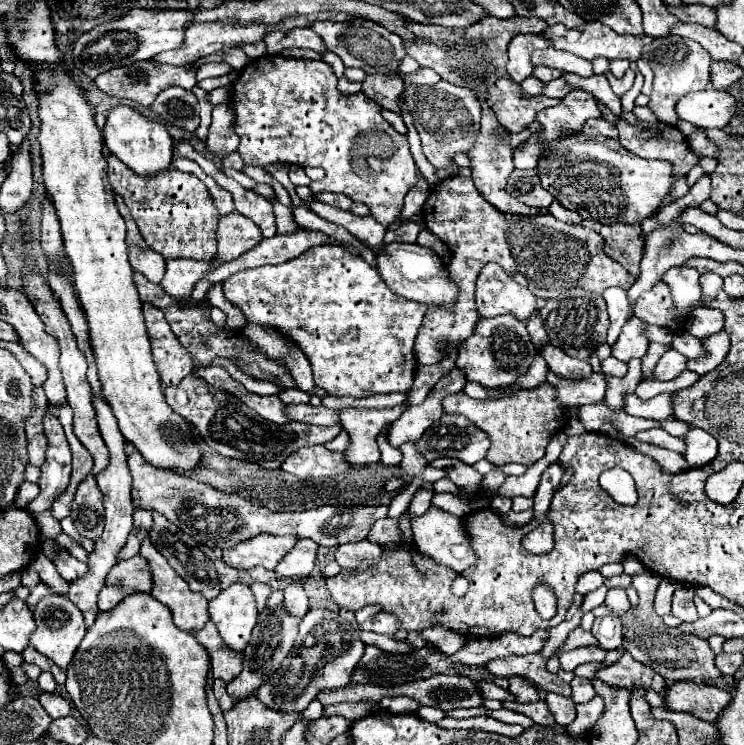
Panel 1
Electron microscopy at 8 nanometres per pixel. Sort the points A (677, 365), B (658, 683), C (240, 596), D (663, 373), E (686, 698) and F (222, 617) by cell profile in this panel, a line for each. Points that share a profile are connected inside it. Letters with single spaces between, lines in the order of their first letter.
A D
B
C F
E

